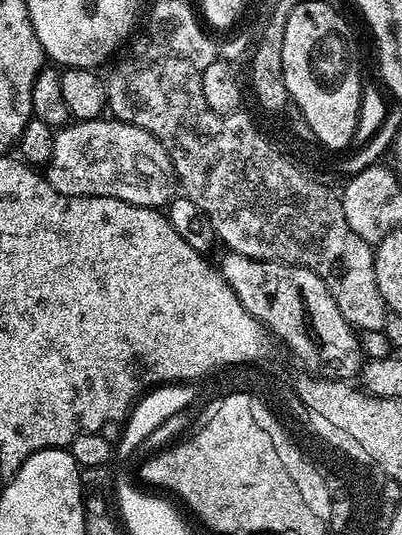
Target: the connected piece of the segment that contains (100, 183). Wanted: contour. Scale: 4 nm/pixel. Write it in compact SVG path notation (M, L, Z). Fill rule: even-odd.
M105 120L60 126L53 134L53 150L43 169L45 180L68 197L114 197L132 205L168 206L179 182L163 143L137 125Z

